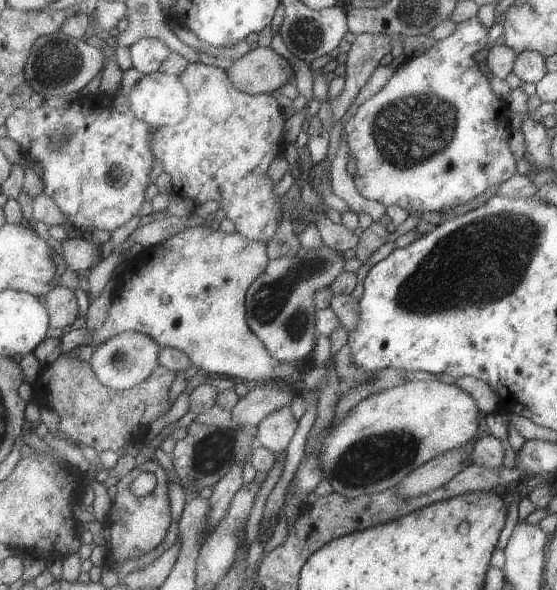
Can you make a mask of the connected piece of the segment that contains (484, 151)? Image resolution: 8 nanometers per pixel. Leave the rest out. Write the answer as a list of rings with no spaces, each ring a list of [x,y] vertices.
[[[477,16],[457,24],[457,29],[452,36],[437,40],[434,47],[423,52],[421,55],[407,58],[408,63],[399,68],[378,93],[374,94],[374,96],[366,100],[363,104],[360,104],[356,114],[347,120],[345,124],[345,141],[349,146],[349,157],[354,158],[357,168],[353,179],[355,187],[364,198],[371,201],[378,201],[385,207],[397,204],[404,208],[404,210],[407,210],[410,215],[438,212],[456,207],[465,208],[468,204],[472,204],[473,200],[487,188],[494,186],[494,184],[503,183],[517,173],[517,160],[514,159],[508,145],[508,140],[510,140],[512,133],[512,114],[507,109],[508,105],[506,101],[498,98],[492,91],[490,80],[482,74],[477,61],[474,59],[474,54],[480,52],[487,45],[487,32],[488,30],[480,24]]]

